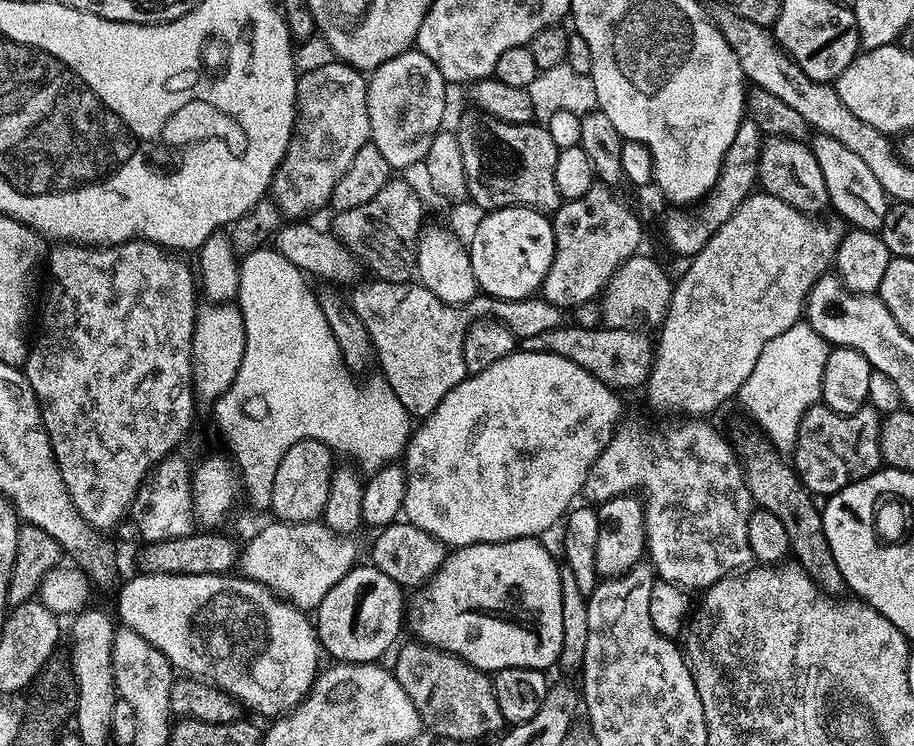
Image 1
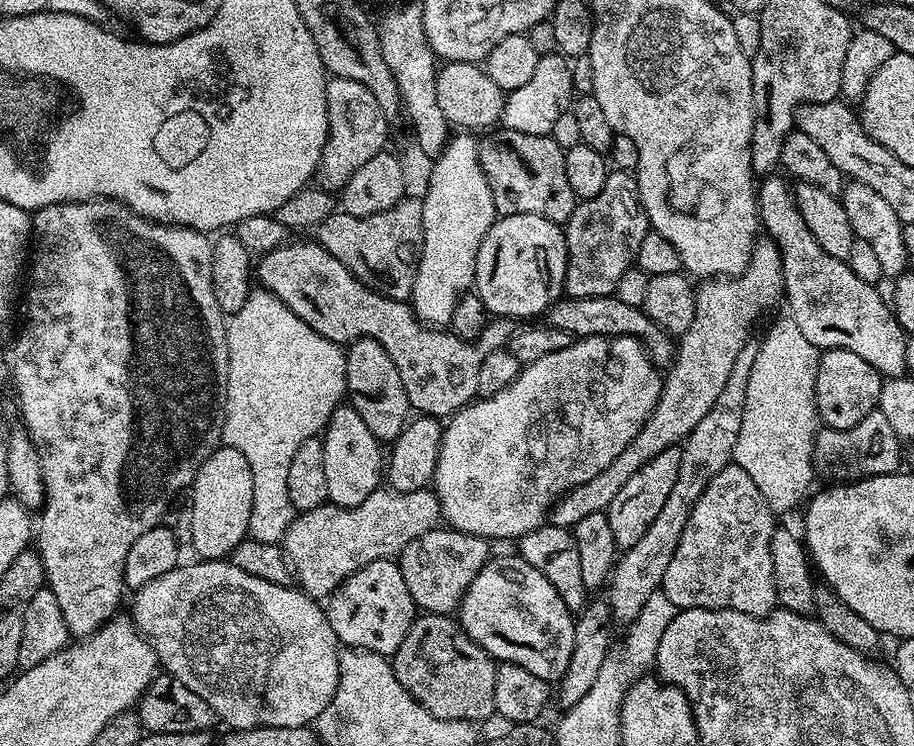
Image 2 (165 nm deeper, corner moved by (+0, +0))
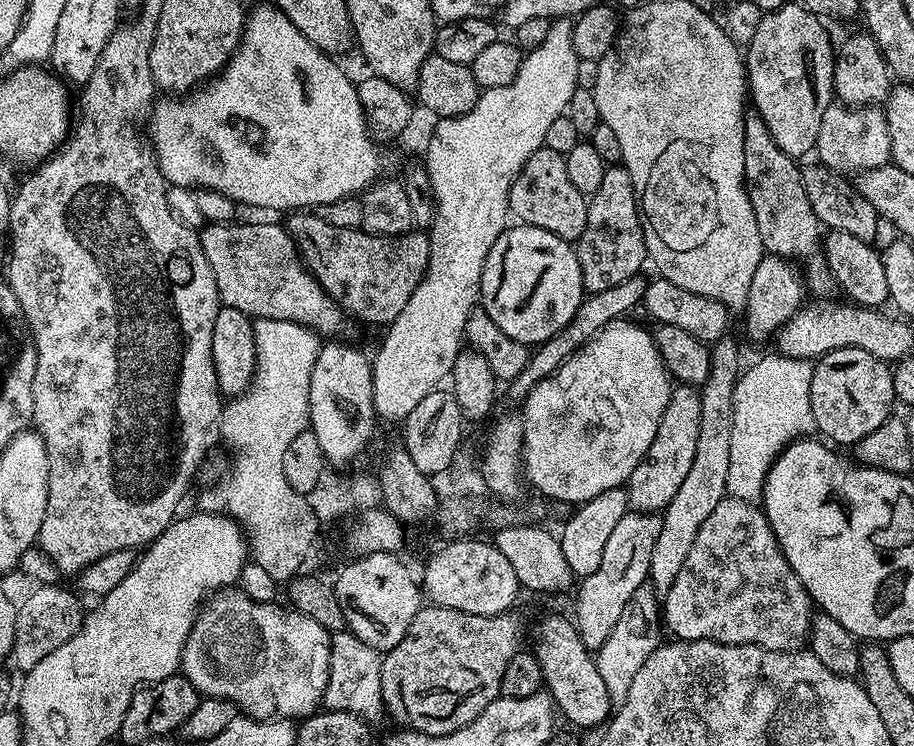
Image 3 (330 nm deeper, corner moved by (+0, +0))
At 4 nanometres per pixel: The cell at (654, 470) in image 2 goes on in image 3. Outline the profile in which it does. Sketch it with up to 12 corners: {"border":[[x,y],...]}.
{"border":[[677,383],[650,450],[627,482],[628,507],[659,513],[698,446],[700,393]]}

